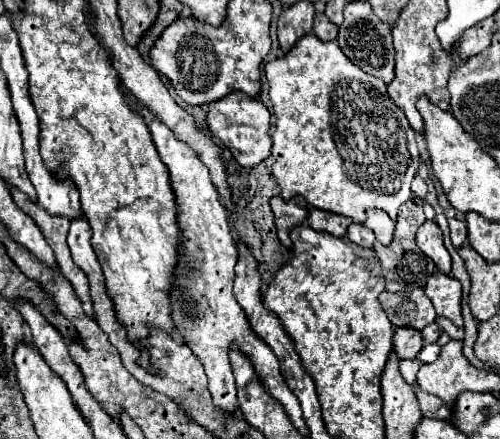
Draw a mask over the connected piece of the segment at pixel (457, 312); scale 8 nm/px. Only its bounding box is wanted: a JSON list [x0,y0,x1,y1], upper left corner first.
[425,271,463,329]

